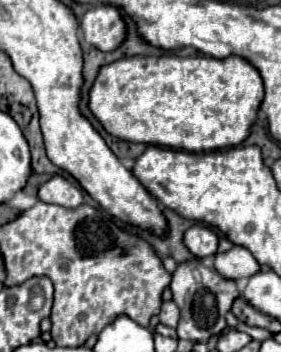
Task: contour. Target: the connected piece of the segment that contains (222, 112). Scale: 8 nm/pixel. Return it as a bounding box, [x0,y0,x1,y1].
[90,54,264,152]

